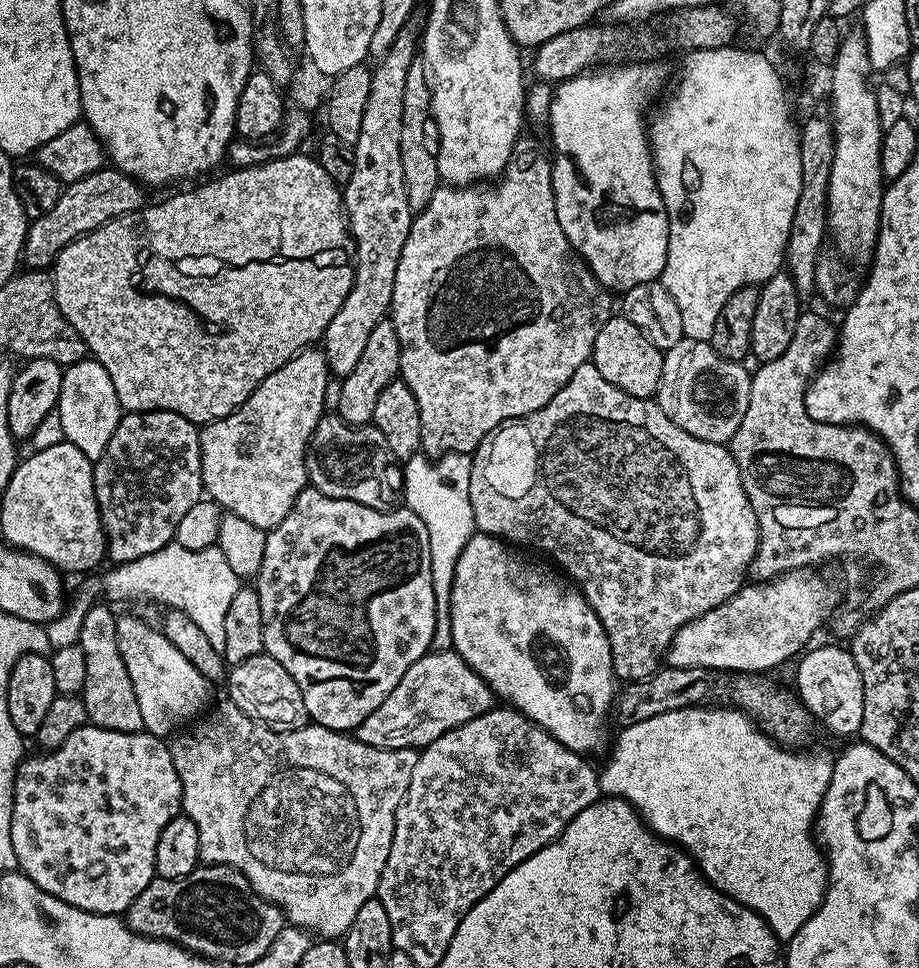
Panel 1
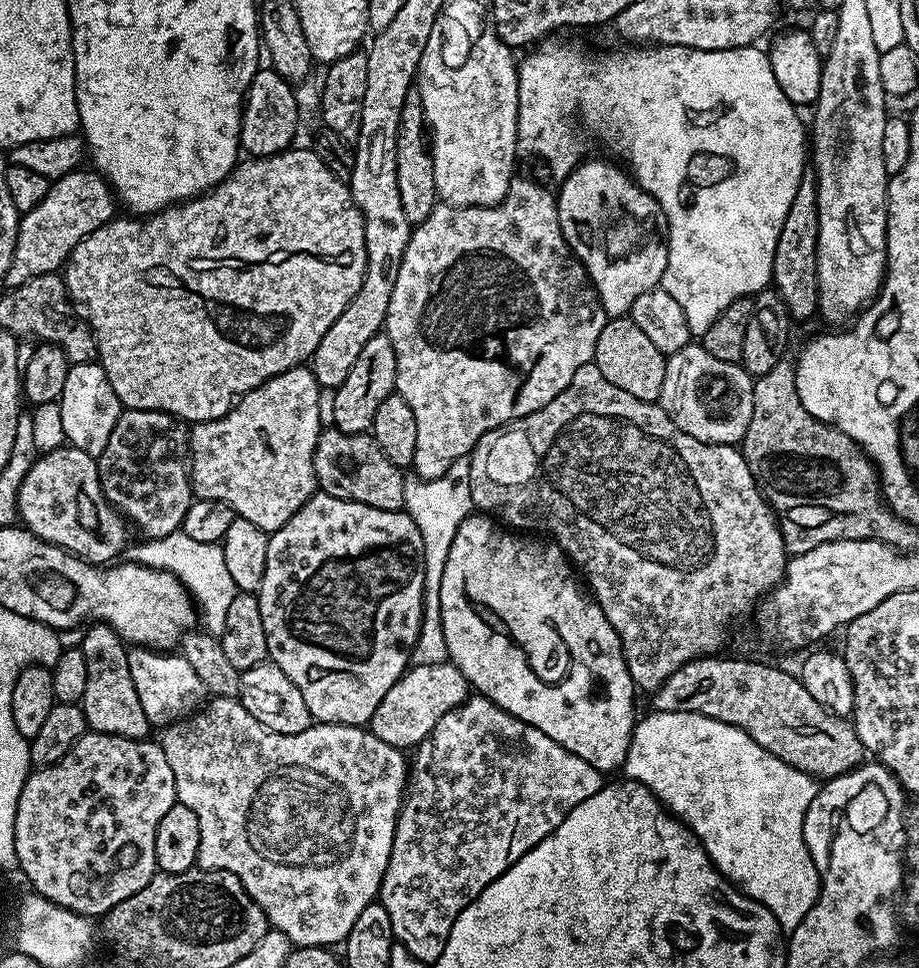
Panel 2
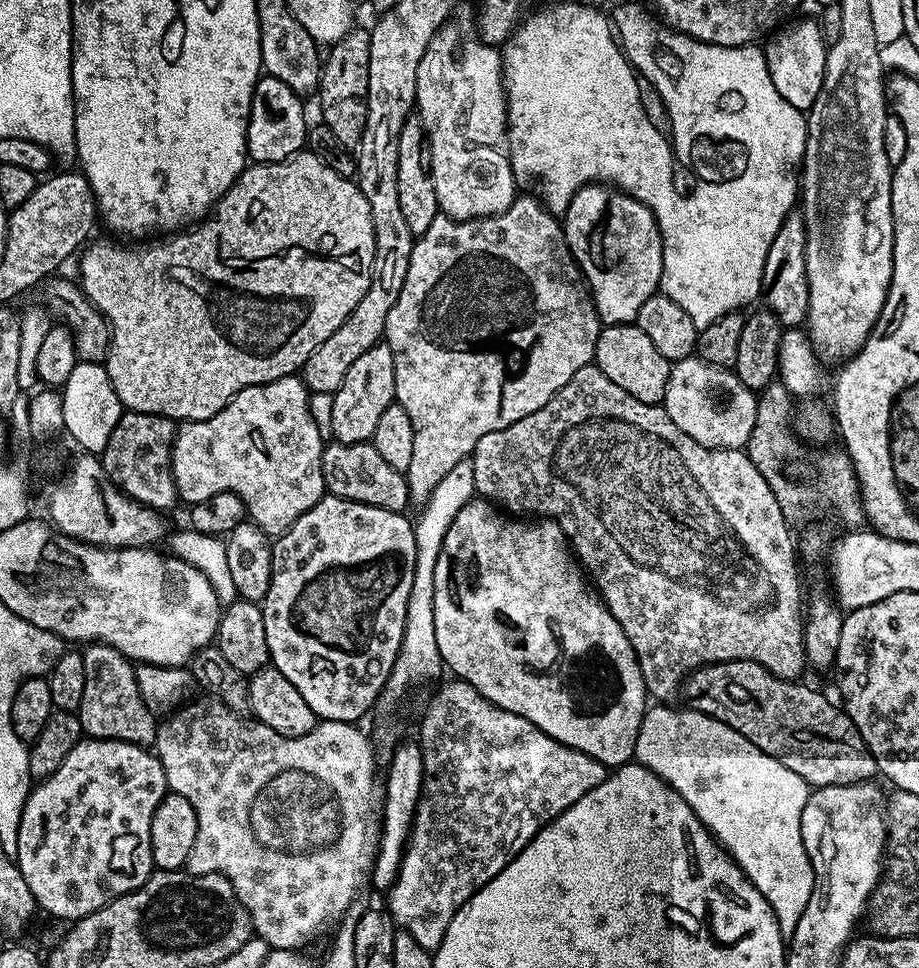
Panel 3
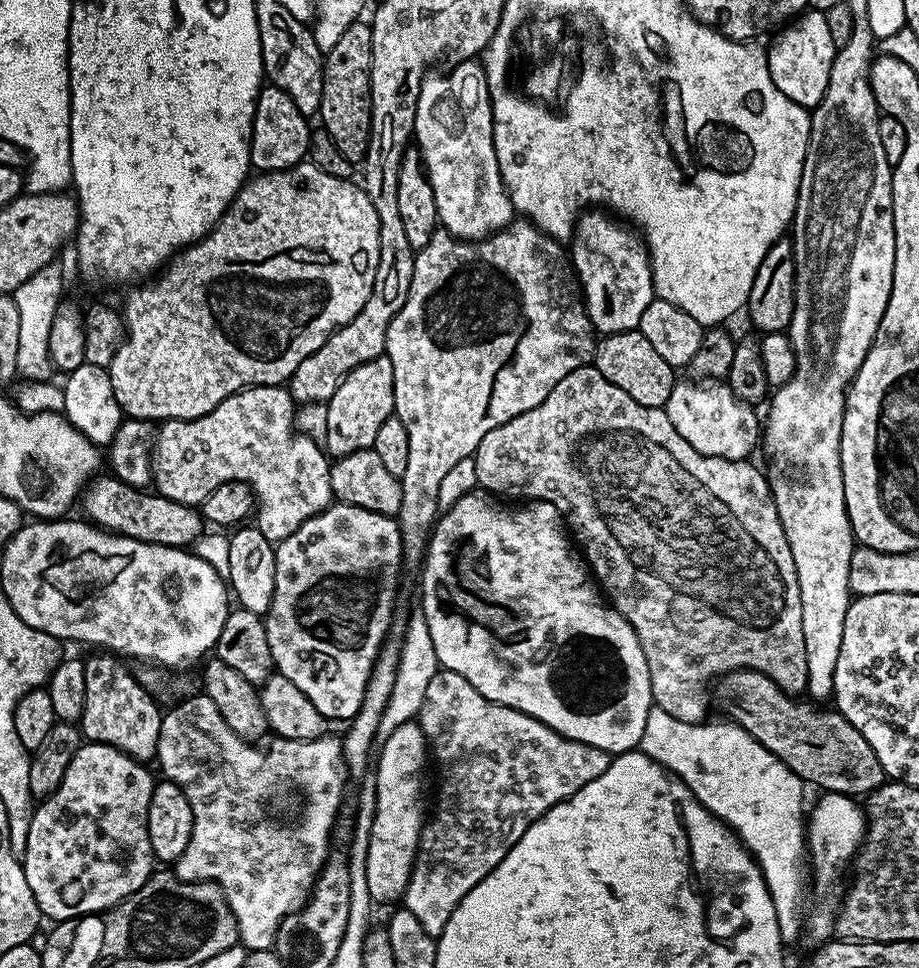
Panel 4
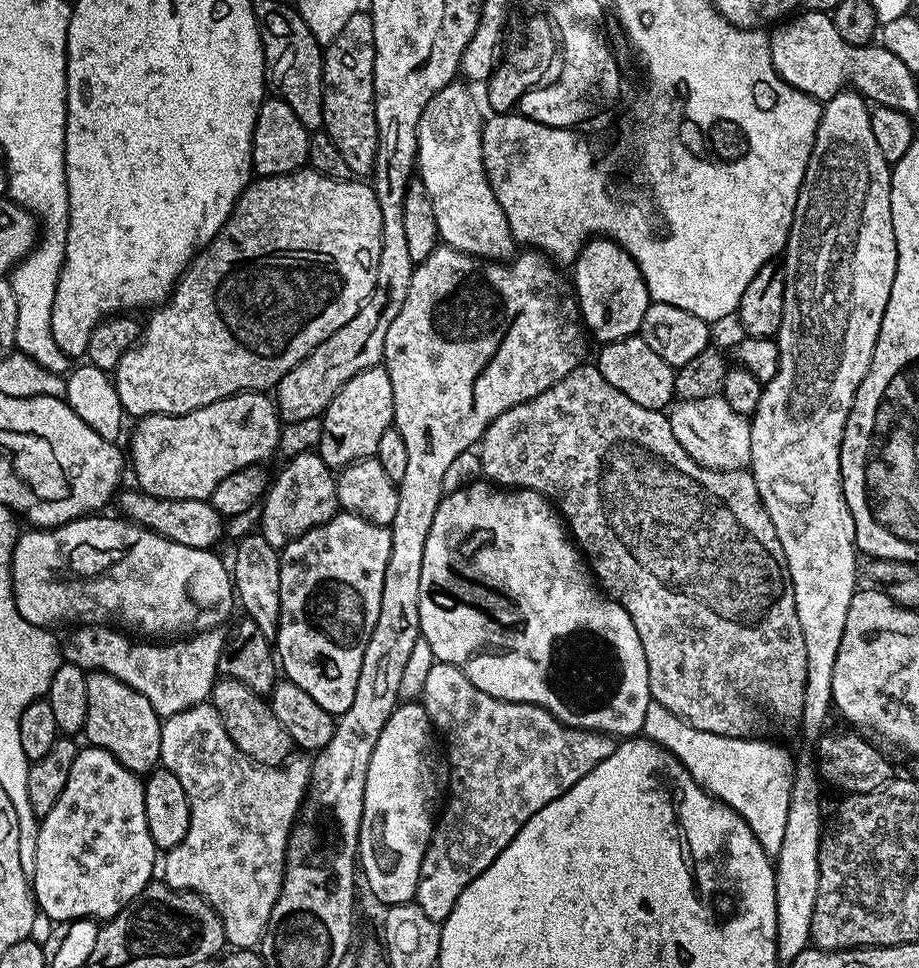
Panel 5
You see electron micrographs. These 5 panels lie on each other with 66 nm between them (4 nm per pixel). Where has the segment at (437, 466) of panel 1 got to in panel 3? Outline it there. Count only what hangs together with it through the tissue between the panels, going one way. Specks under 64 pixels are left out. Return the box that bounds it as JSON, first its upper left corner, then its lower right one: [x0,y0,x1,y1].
[374,459,477,749]

